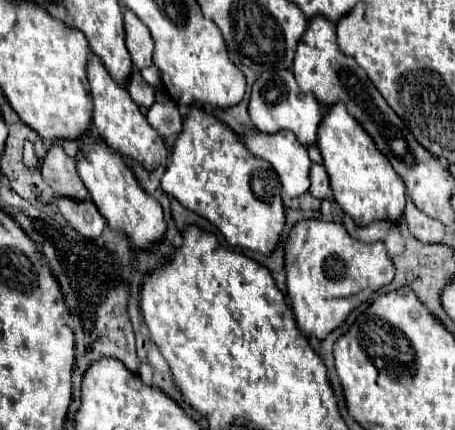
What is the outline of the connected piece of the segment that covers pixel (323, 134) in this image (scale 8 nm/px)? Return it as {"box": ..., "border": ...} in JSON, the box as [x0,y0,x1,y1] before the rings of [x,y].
{"box":[318,103,406,227],"border":[[[336,103],[328,109],[318,129],[318,147],[330,175],[334,199],[358,227],[374,221],[402,221],[406,205],[404,181],[392,169],[390,161],[376,149],[372,139],[368,139],[368,133],[364,133],[360,123],[356,123],[356,119],[346,111],[344,103]]]}

